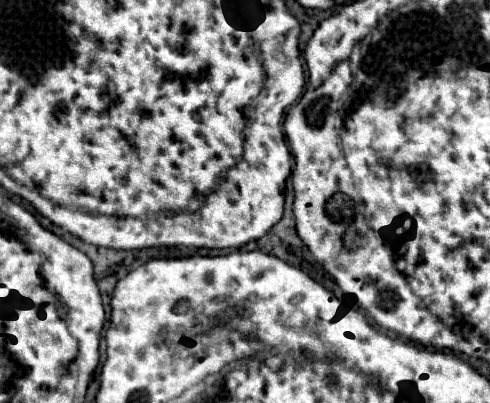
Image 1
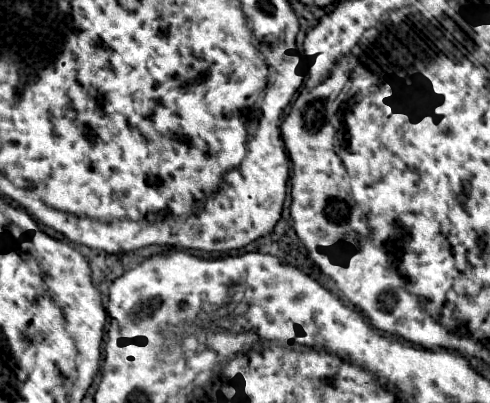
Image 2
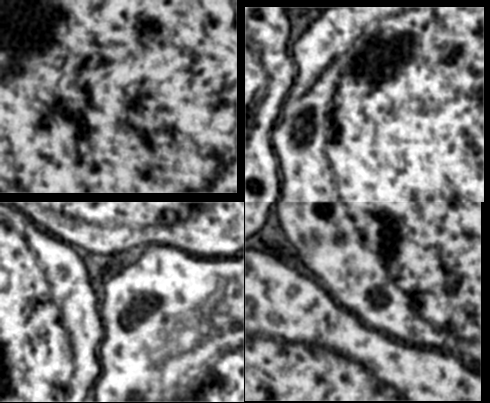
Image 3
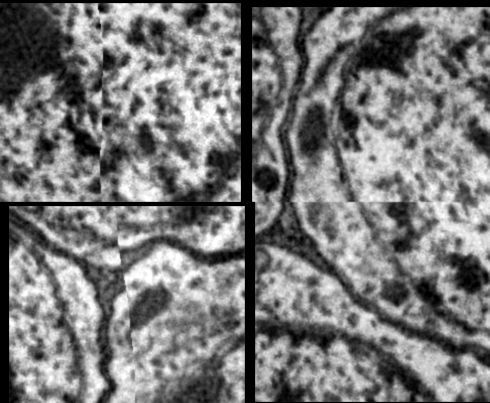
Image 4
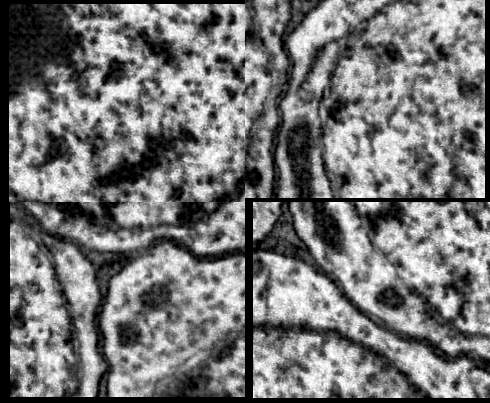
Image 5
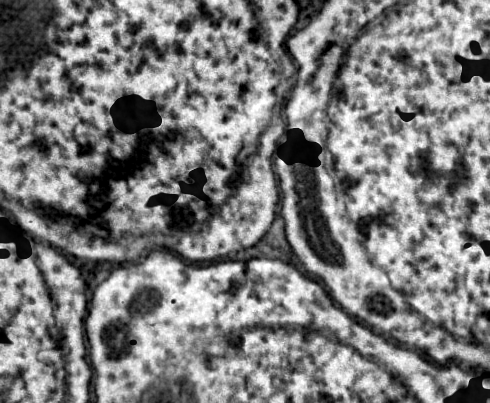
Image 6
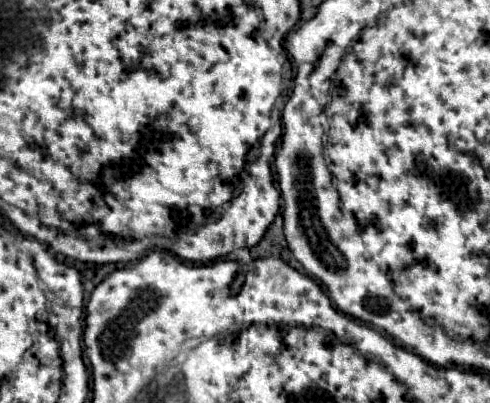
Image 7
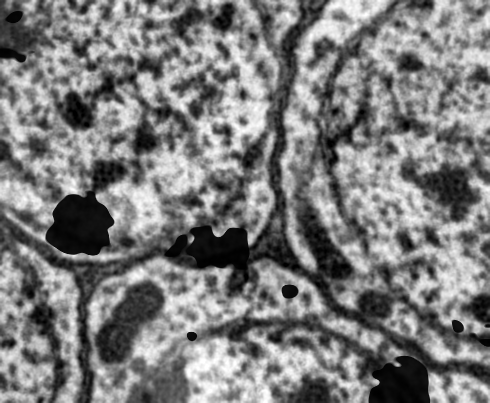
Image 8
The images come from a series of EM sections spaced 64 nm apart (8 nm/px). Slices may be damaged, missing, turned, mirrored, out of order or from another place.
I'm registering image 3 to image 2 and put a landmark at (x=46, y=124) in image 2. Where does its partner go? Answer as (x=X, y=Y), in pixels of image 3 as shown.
(x=37, y=115)

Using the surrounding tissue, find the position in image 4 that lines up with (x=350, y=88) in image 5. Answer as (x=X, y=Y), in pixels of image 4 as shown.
(x=361, y=89)

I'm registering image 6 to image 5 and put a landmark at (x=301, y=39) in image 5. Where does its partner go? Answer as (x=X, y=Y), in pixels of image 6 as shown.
(x=307, y=43)

